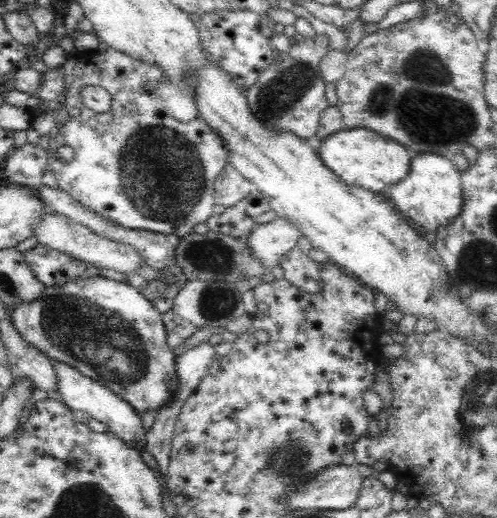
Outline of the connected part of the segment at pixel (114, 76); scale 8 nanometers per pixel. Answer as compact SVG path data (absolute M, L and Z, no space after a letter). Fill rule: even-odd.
M109 46L91 53L74 48L73 53L76 54L73 82L61 100L69 119L46 148L49 170L60 188L81 201L87 209L97 211L123 227L177 236L191 232L195 224L204 222L213 213L215 181L223 168L230 164L223 137L199 115L195 100L199 75L187 71L188 75L169 77L163 68ZM89 84L101 86L109 92L112 98L109 112L95 113L83 105L79 93ZM63 144L74 148L74 159L70 163L60 163L55 158L56 148Z

